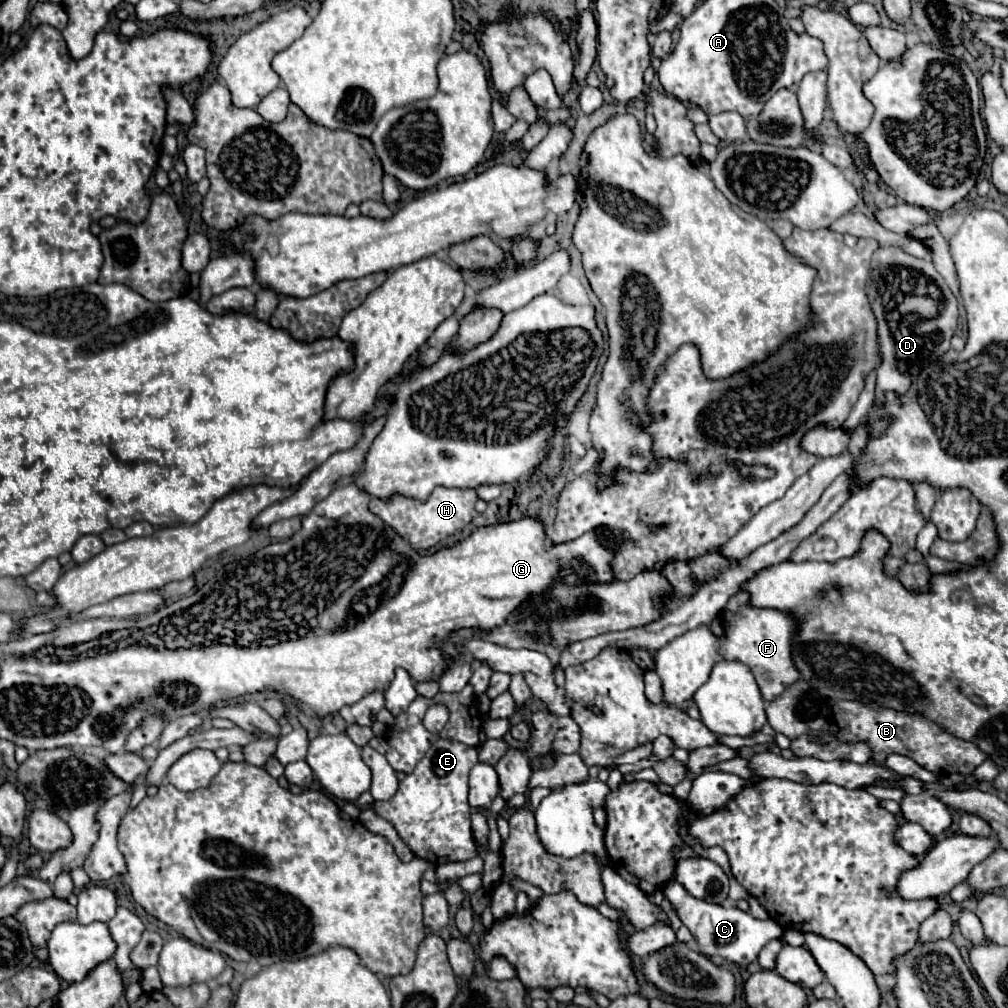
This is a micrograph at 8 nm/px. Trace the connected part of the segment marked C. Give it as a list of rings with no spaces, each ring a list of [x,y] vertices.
[[[670,881],[664,887],[664,895],[674,905],[680,921],[696,937],[700,951],[708,957],[724,957],[736,965],[750,965],[768,941],[782,937],[782,927],[774,919],[760,921],[754,919],[750,913],[740,911],[738,907],[722,907],[722,905],[700,901],[696,897],[690,897],[686,889],[682,889],[682,885],[678,885],[676,881]]]

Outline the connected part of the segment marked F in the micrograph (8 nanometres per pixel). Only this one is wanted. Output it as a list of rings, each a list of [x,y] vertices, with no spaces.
[[[738,593],[720,613],[720,617],[726,621],[726,635],[720,643],[720,657],[726,661],[744,663],[752,671],[764,701],[774,701],[786,691],[786,687],[800,679],[798,671],[790,665],[790,641],[796,631],[796,621],[776,609],[748,607],[746,601],[746,593]]]

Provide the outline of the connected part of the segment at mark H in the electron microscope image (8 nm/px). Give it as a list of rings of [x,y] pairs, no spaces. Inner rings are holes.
[[[436,487],[432,495],[426,501],[410,499],[404,495],[392,495],[388,501],[372,497],[370,501],[370,511],[382,517],[390,527],[394,527],[404,539],[408,539],[414,549],[426,551],[434,547],[438,541],[454,535],[456,531],[462,531],[476,515],[476,489],[446,489],[446,487]]]

